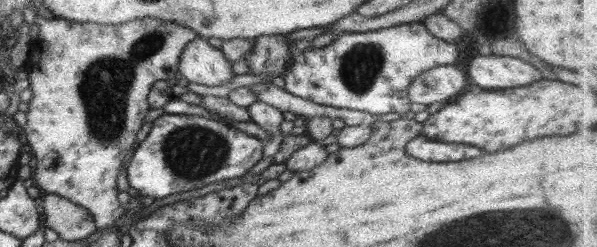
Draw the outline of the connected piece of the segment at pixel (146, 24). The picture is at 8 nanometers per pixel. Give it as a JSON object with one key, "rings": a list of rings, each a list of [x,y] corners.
{"rings":[[[37,16],[34,24],[34,30],[38,32],[38,38],[32,41],[29,52],[28,64],[22,69],[28,73],[30,80],[30,91],[32,98],[28,102],[28,111],[26,112],[27,123],[24,126],[26,142],[31,146],[29,153],[32,154],[32,177],[35,185],[44,194],[56,196],[56,198],[68,199],[73,203],[80,205],[93,216],[93,220],[98,229],[108,228],[119,221],[125,215],[125,209],[118,201],[118,186],[116,186],[118,175],[123,167],[124,158],[128,150],[136,142],[138,130],[144,123],[144,117],[151,108],[147,101],[147,96],[156,81],[171,81],[179,71],[179,56],[184,50],[184,46],[192,40],[198,38],[198,33],[188,27],[173,23],[172,21],[156,20],[146,18],[144,20],[132,20],[119,25],[99,25],[96,23],[81,23],[72,20],[64,20],[58,16],[54,18],[42,18]]]}

